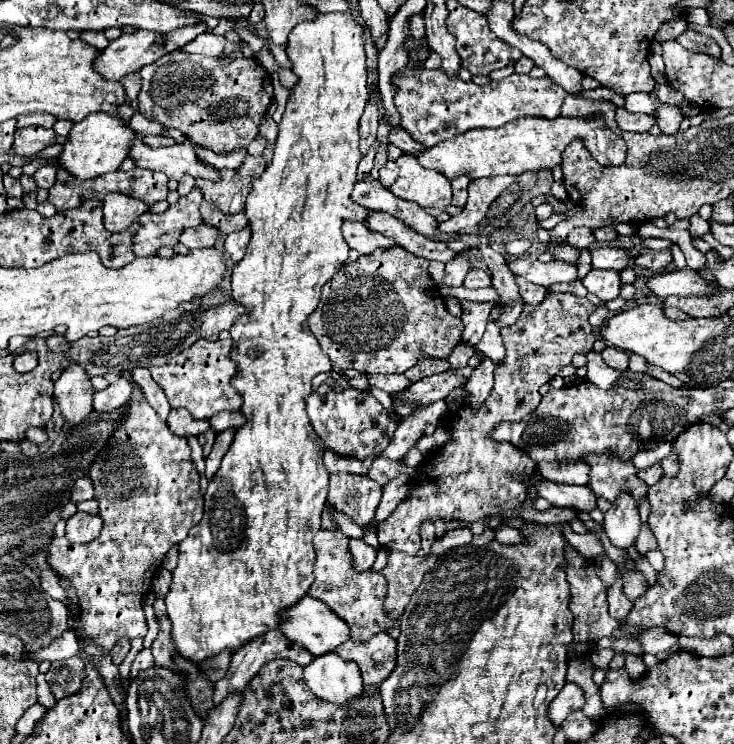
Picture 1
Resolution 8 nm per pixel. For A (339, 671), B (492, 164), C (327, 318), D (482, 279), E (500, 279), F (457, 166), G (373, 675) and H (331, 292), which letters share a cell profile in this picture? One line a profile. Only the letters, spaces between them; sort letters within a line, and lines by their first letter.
A
B F
C H
D
E
G

